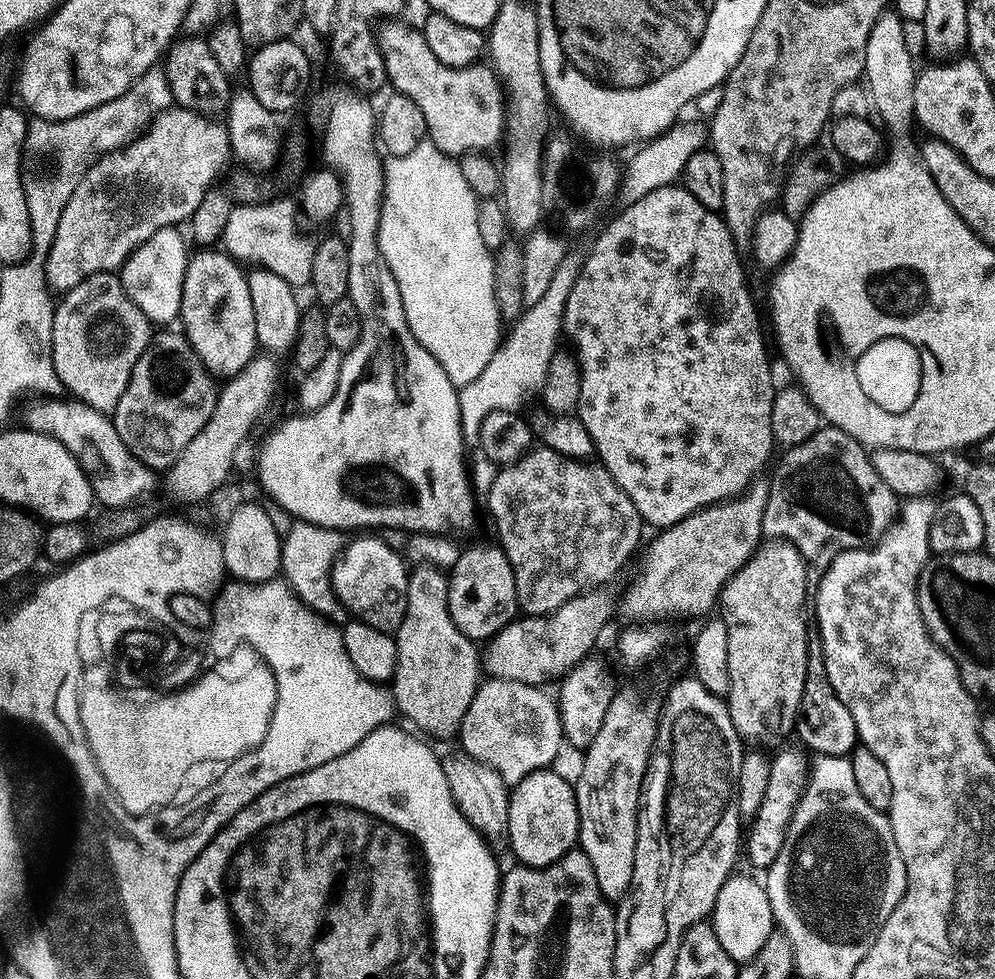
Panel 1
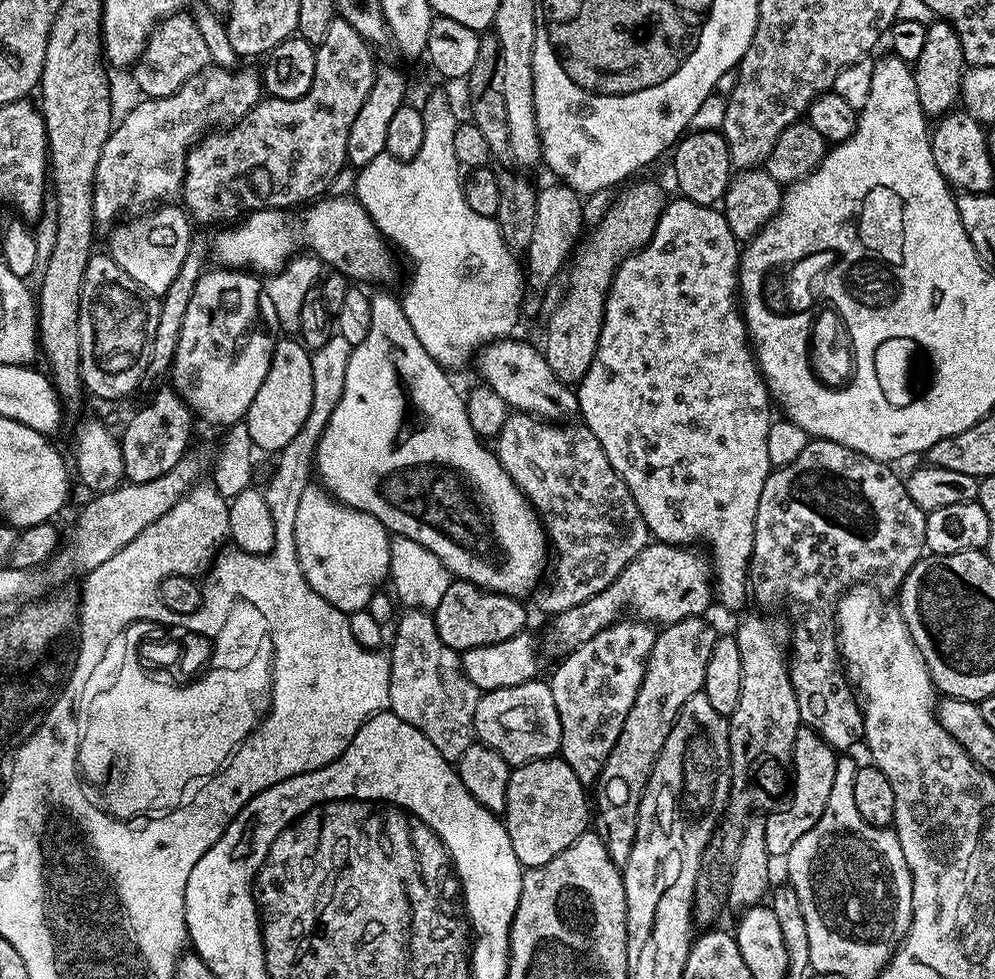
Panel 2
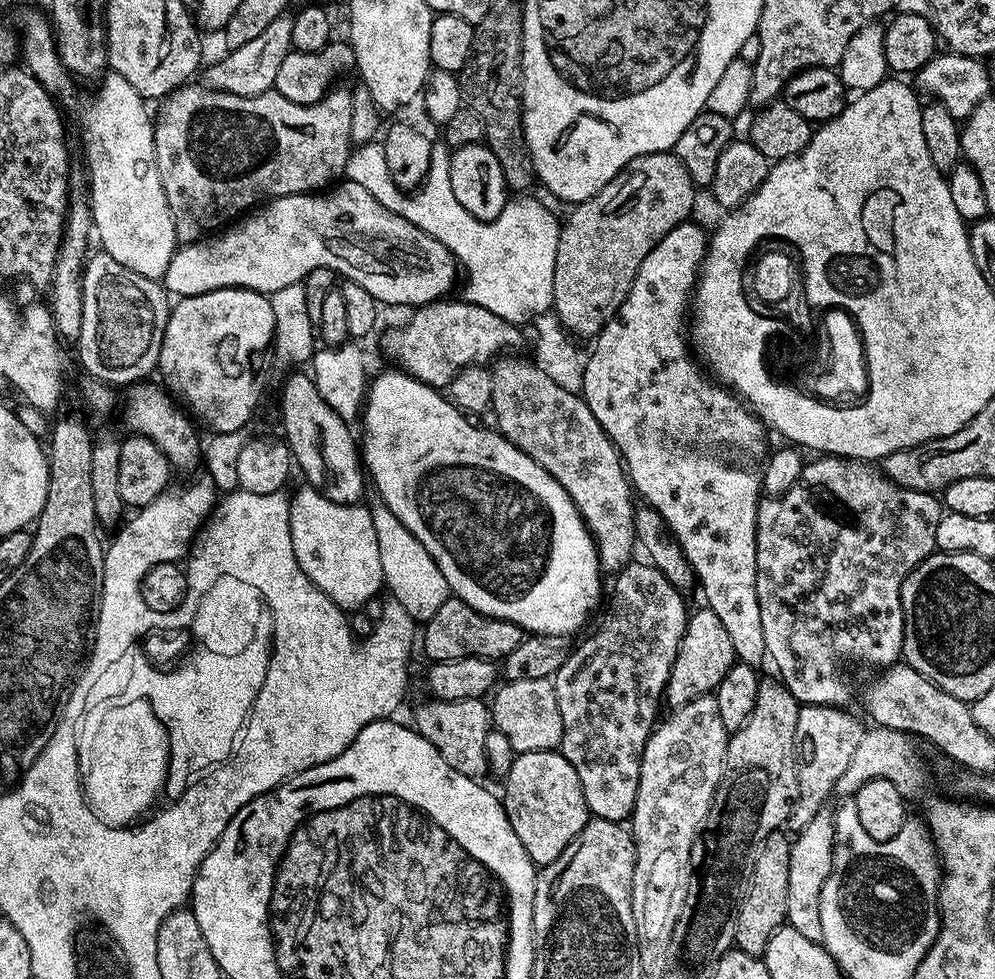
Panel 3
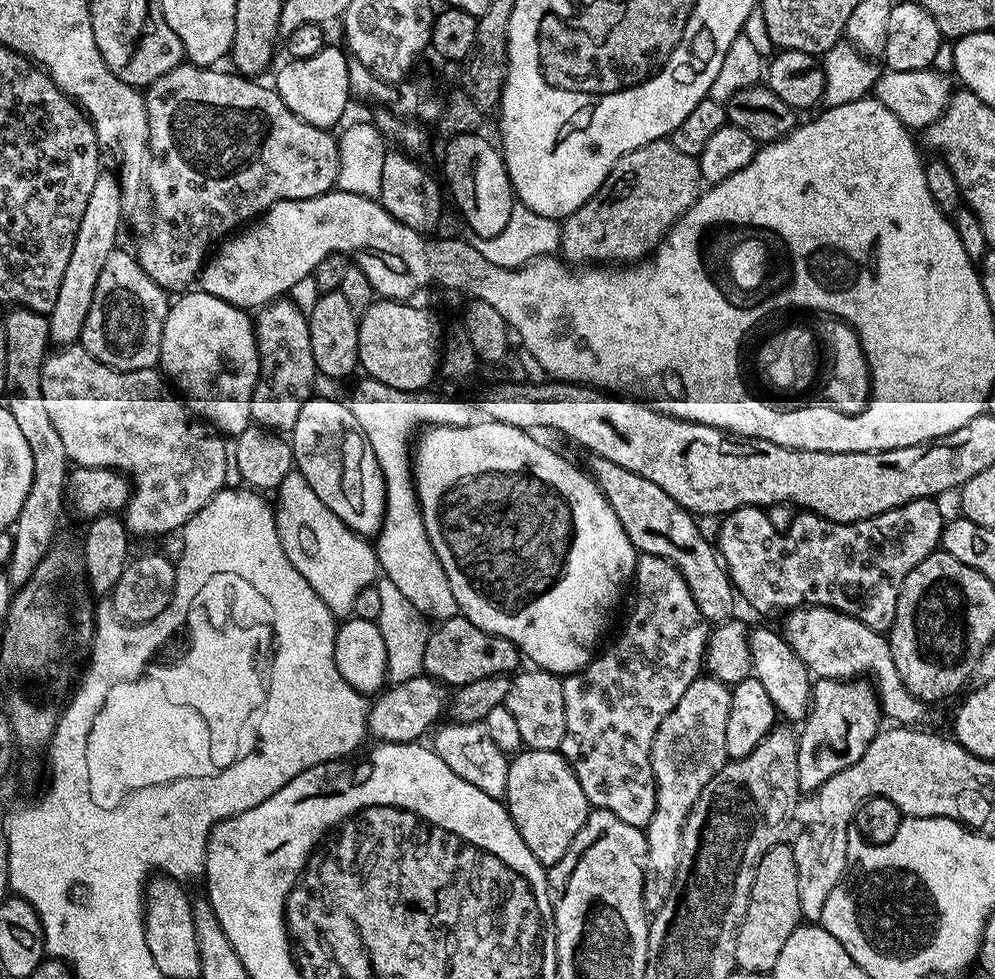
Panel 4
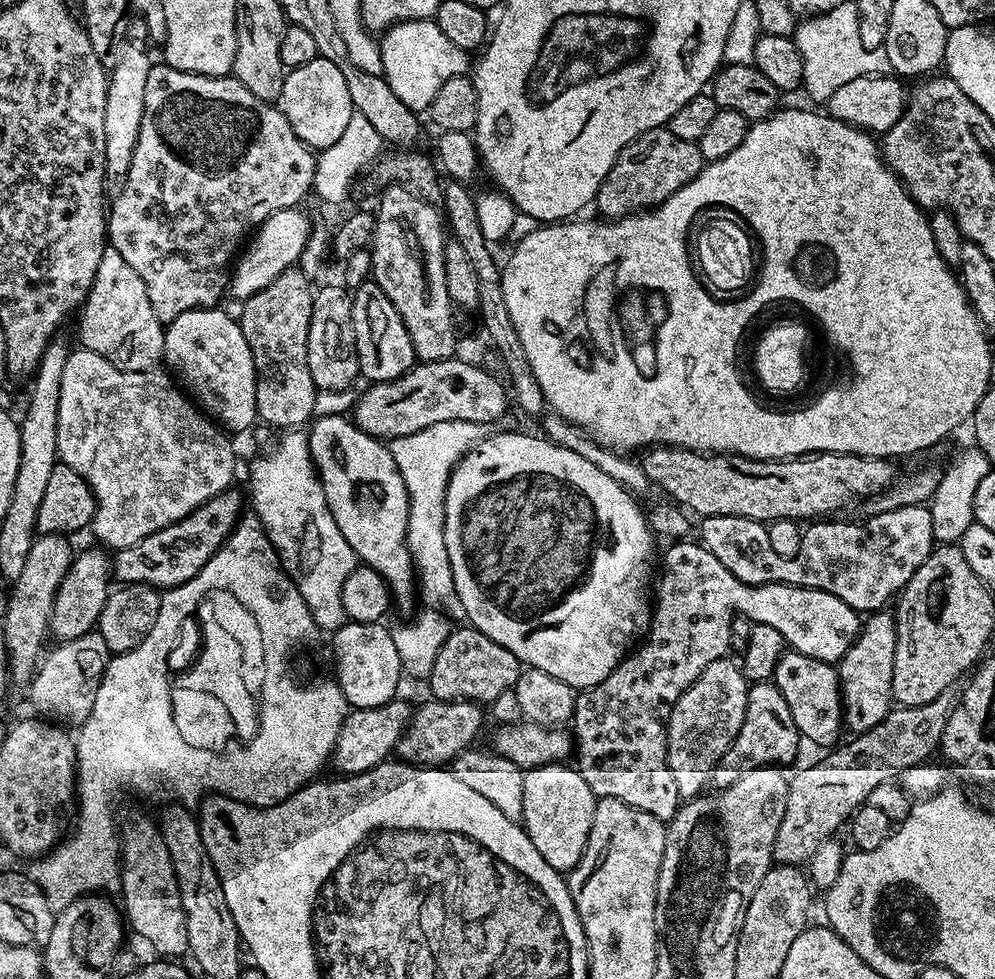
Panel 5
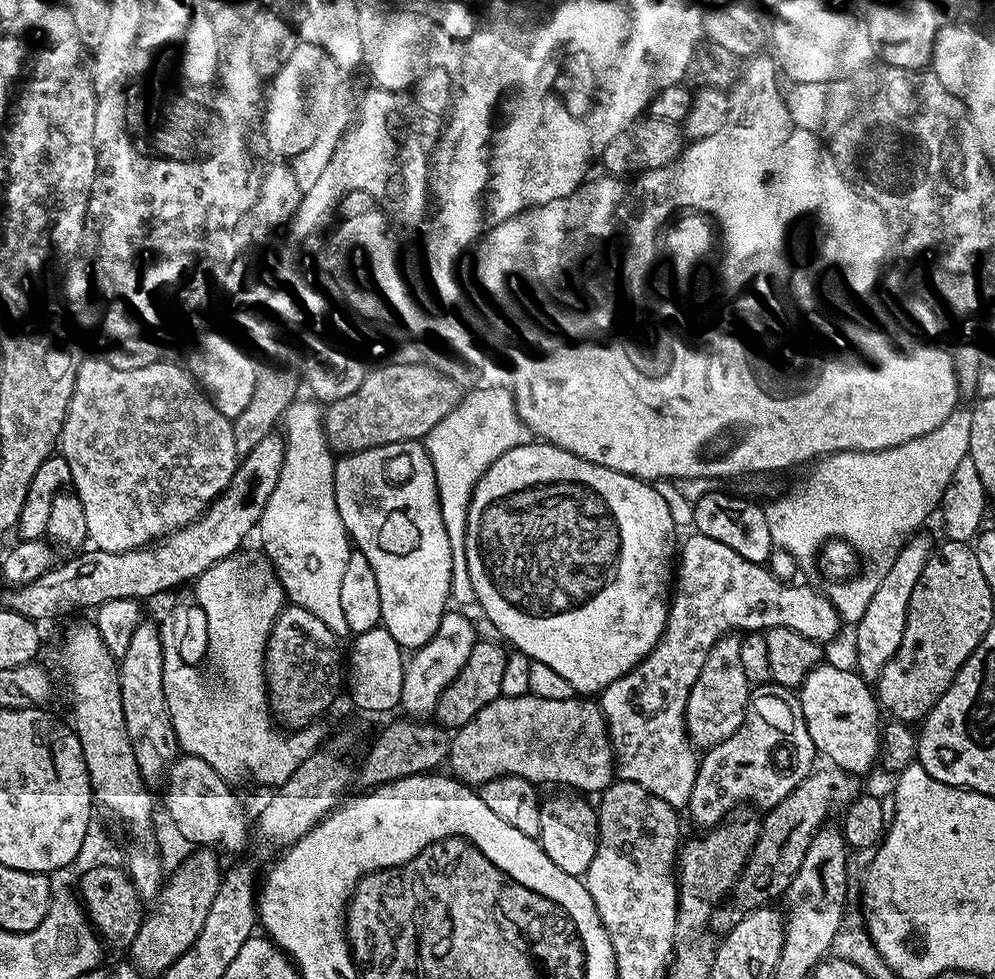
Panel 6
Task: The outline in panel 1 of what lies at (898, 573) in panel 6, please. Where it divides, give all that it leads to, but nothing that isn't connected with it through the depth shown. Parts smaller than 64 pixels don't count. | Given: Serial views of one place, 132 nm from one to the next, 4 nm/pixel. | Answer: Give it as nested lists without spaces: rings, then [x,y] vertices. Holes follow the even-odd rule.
[[[799,747],[796,748],[784,748],[780,753],[772,756],[770,782],[766,786],[762,806],[758,806],[758,814],[751,817],[752,829],[749,832],[747,829],[746,839],[742,844],[746,856],[748,852],[749,862],[760,870],[767,870],[774,862],[774,858],[778,858],[778,850],[782,850],[782,842],[786,838],[788,824],[792,821],[800,795],[804,793],[804,786],[810,771],[810,760]]]

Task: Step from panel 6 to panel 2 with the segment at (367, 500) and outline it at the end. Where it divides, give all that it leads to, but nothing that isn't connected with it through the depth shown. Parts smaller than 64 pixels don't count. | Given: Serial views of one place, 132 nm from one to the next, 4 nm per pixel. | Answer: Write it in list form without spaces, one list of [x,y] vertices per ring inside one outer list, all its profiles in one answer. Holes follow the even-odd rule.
[[[296,338],[277,339],[272,345],[270,370],[266,370],[266,378],[262,378],[262,386],[258,386],[258,394],[254,394],[254,402],[250,402],[246,423],[250,438],[257,449],[264,448],[268,440],[276,440],[282,436],[285,441],[294,438],[294,434],[306,422],[306,414],[310,414],[310,402],[314,398],[314,370],[312,369],[312,352],[305,348]]]

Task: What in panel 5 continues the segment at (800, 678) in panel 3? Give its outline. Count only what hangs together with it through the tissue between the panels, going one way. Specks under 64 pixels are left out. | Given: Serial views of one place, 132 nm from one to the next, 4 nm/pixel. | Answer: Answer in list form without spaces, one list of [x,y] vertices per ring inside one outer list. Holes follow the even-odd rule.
[[[901,504],[899,508],[891,508],[889,512],[876,512],[869,520],[861,524],[824,524],[828,522],[812,522],[803,529],[802,546],[798,546],[798,554],[790,558],[782,558],[770,547],[770,534],[767,527],[759,520],[742,518],[741,516],[706,516],[699,521],[700,536],[705,548],[734,574],[743,584],[793,584],[799,588],[817,588],[826,590],[826,594],[834,594],[834,598],[842,598],[857,614],[871,614],[881,611],[884,604],[895,601],[904,587],[910,582],[914,570],[926,562],[934,547],[934,531],[931,525],[931,510],[924,504]]]

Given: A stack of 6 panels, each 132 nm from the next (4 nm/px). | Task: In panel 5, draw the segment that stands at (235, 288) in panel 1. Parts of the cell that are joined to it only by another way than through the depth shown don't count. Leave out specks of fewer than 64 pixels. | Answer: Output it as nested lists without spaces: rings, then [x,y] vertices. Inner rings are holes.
[[[220,306],[215,308],[195,308],[186,314],[178,314],[178,318],[174,318],[166,325],[164,330],[163,363],[165,365],[169,364],[167,367],[173,373],[181,372],[188,379],[188,384],[192,387],[193,393],[191,392],[191,395],[194,397],[195,403],[213,421],[219,422],[225,429],[233,428],[236,432],[245,431],[247,433],[258,420],[256,415],[254,358],[250,354],[250,346],[246,346],[246,338],[242,334],[239,323],[233,317],[231,320],[222,309],[223,307]]]

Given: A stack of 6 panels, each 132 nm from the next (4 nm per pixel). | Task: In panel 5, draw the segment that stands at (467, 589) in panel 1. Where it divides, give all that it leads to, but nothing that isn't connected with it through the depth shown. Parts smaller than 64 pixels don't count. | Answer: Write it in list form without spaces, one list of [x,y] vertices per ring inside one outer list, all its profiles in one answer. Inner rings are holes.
[[[456,626],[446,642],[442,642],[438,658],[434,658],[434,670],[430,670],[426,687],[438,700],[475,700],[481,706],[488,706],[502,690],[515,688],[521,671],[520,659],[510,654],[506,646],[498,646],[494,638],[486,638],[486,634],[474,627]]]

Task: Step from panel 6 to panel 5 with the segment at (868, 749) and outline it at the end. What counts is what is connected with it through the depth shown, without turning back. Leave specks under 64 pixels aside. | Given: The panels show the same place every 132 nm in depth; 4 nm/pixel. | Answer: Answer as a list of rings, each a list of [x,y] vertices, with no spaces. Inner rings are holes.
[[[795,650],[781,654],[774,683],[786,698],[787,715],[805,741],[832,746],[841,739],[842,705],[840,702],[840,673],[825,660],[810,658]]]

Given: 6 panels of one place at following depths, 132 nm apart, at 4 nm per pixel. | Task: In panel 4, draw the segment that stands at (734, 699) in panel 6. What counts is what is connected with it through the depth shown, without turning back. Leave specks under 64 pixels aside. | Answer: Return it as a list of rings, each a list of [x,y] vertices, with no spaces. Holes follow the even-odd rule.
[[[701,674],[686,694],[678,698],[678,706],[662,718],[658,734],[654,734],[652,769],[656,783],[656,809],[646,829],[648,849],[644,859],[644,907],[660,908],[672,892],[678,874],[678,858],[682,850],[682,830],[698,794],[722,770],[730,757],[726,750],[726,718],[730,718],[731,687],[713,676]]]

